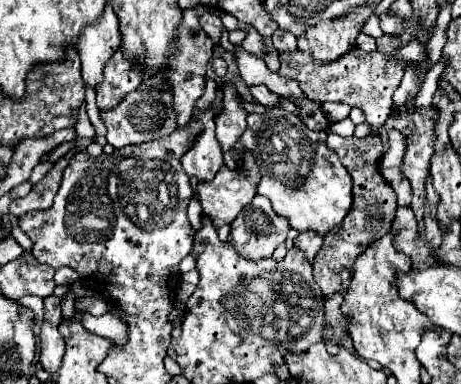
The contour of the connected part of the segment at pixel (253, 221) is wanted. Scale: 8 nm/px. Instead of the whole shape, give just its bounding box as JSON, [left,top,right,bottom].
[229,196,289,260]

